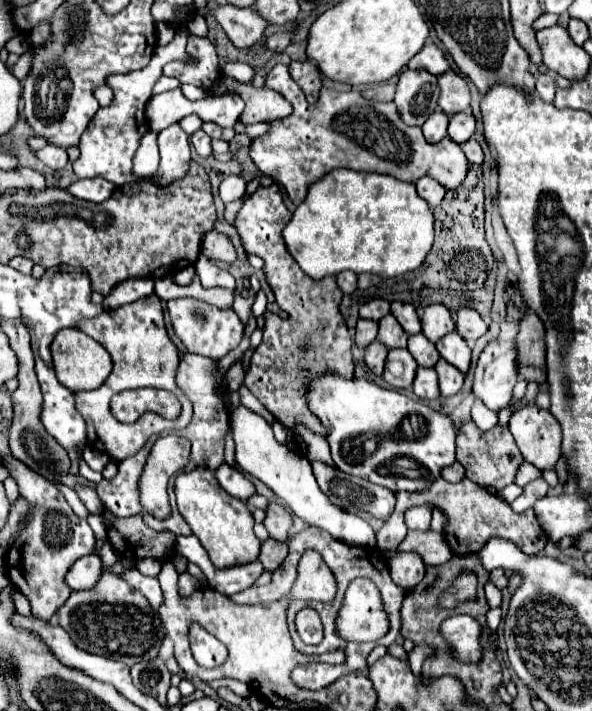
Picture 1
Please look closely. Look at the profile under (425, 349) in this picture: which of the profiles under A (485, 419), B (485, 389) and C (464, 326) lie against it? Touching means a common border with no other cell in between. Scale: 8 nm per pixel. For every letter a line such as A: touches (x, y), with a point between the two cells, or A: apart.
A: apart
B: apart
C: apart

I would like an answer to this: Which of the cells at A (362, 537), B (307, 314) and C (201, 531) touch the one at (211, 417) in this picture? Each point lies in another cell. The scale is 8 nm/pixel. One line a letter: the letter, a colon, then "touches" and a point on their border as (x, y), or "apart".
A: touches (229, 420)
B: apart
C: touches (197, 467)

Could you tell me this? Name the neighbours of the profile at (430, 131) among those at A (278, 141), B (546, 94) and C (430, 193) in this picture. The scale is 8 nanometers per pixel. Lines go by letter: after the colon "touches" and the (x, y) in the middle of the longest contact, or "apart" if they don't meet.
A: touches (430, 141)
B: apart
C: apart

